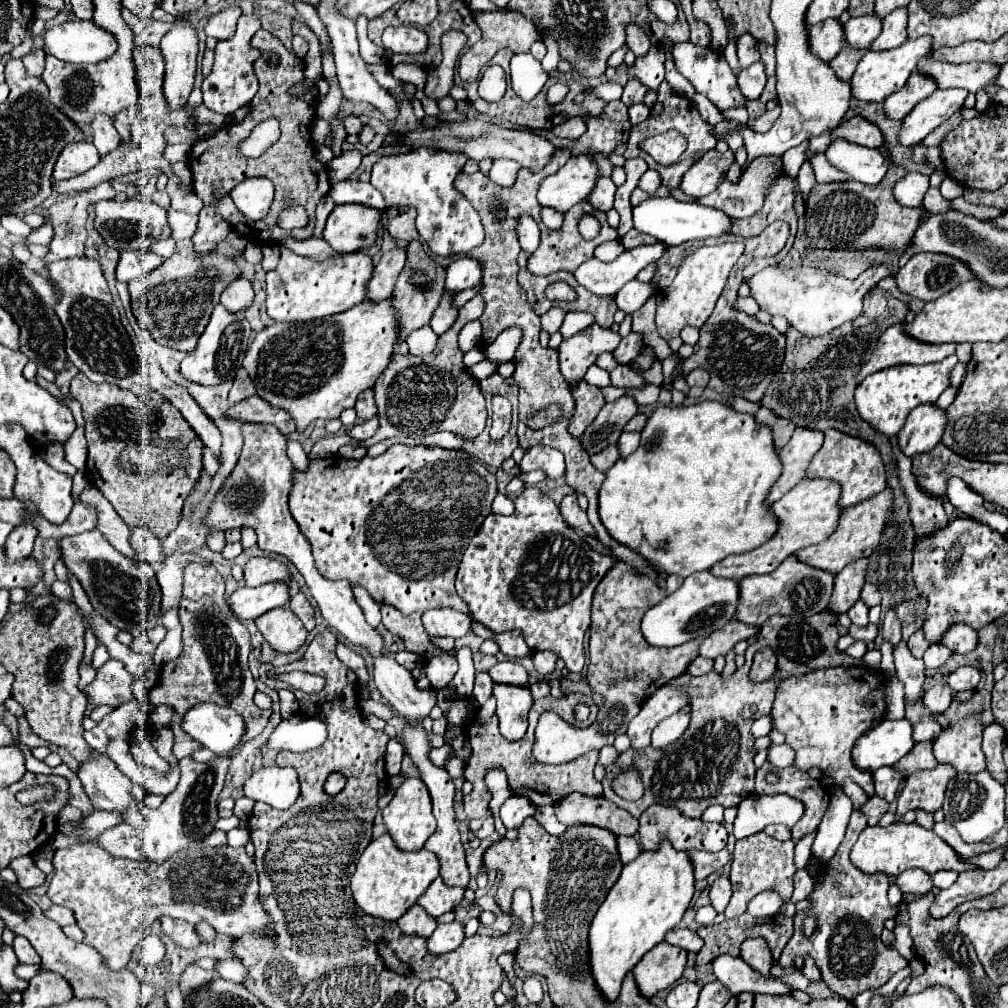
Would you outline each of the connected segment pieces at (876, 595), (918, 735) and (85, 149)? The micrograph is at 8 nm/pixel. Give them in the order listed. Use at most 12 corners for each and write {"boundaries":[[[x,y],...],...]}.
{"boundaries":[[[864,584],[862,602],[880,604],[880,592],[874,584]],[[934,721],[914,723],[916,743],[932,740],[944,728]],[[70,142],[60,152],[52,178],[74,178],[100,156],[92,142]]]}

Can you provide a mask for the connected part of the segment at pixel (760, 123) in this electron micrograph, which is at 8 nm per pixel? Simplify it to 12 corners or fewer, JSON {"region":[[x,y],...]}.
{"region":[[780,106],[766,110],[750,128],[768,132],[780,116]]}

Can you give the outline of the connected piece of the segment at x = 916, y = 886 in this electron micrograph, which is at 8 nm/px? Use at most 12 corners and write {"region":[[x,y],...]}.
{"region":[[922,868],[896,878],[904,894],[926,894],[934,888],[932,874]]}

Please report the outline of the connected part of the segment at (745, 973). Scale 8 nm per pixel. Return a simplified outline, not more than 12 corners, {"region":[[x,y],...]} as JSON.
{"region":[[724,954],[714,976],[732,992],[790,994],[780,980],[764,978],[742,958]]}

